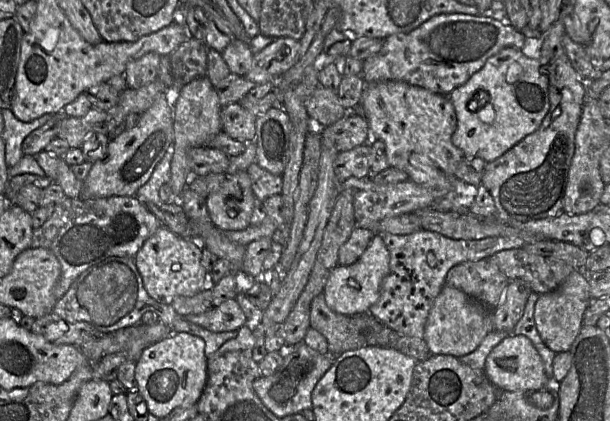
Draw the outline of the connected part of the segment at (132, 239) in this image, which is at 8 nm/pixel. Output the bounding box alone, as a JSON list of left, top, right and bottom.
[30,196,161,299]

